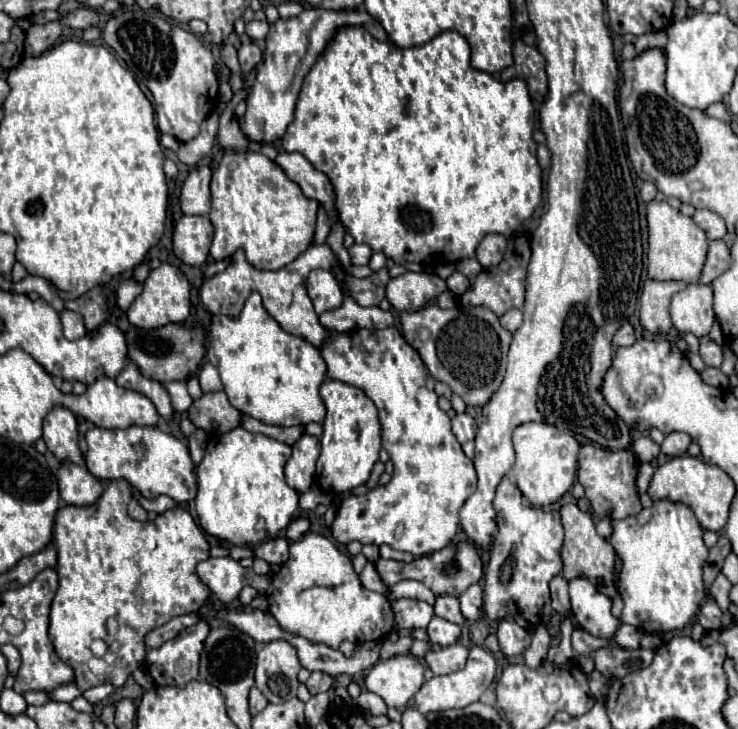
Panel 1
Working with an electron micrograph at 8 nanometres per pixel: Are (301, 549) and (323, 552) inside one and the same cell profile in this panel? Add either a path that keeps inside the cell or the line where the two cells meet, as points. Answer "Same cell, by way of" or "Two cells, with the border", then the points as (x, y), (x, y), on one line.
Same cell, by way of (316, 551)

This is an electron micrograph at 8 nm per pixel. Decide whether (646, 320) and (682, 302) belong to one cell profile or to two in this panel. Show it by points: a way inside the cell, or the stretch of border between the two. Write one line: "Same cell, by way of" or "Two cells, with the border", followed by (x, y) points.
Two cells, with the border (673, 327), (673, 322), (669, 311), (671, 299), (673, 298), (674, 294), (677, 294), (680, 290), (683, 290), (687, 286), (687, 284)

